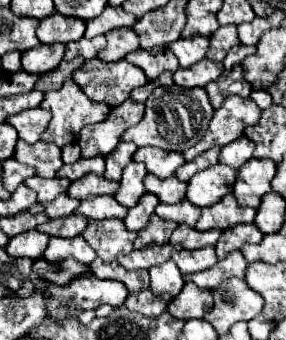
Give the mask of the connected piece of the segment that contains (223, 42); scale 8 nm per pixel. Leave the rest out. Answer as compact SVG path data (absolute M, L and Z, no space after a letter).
M221 26L217 32L211 34L211 46L207 50L207 54L223 54L223 58L227 56L227 52L235 46L239 46L239 36L237 36L237 26Z

